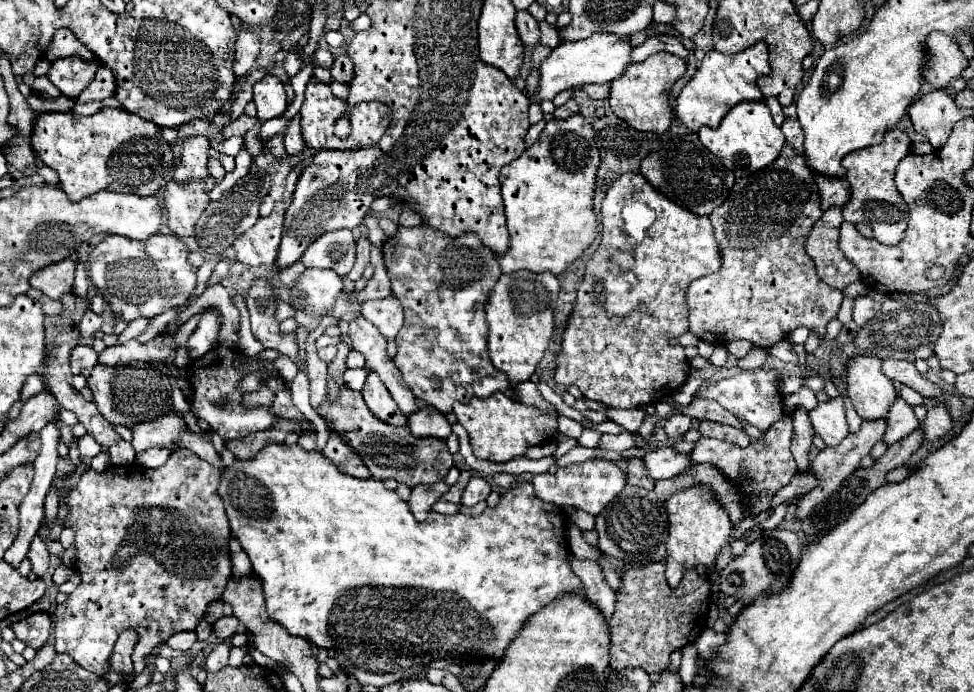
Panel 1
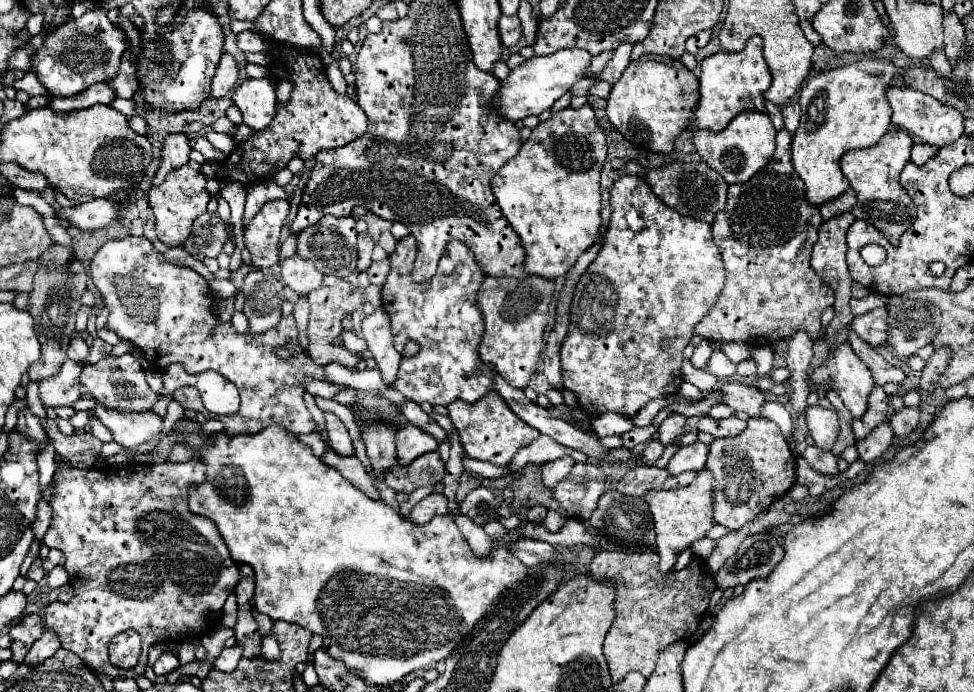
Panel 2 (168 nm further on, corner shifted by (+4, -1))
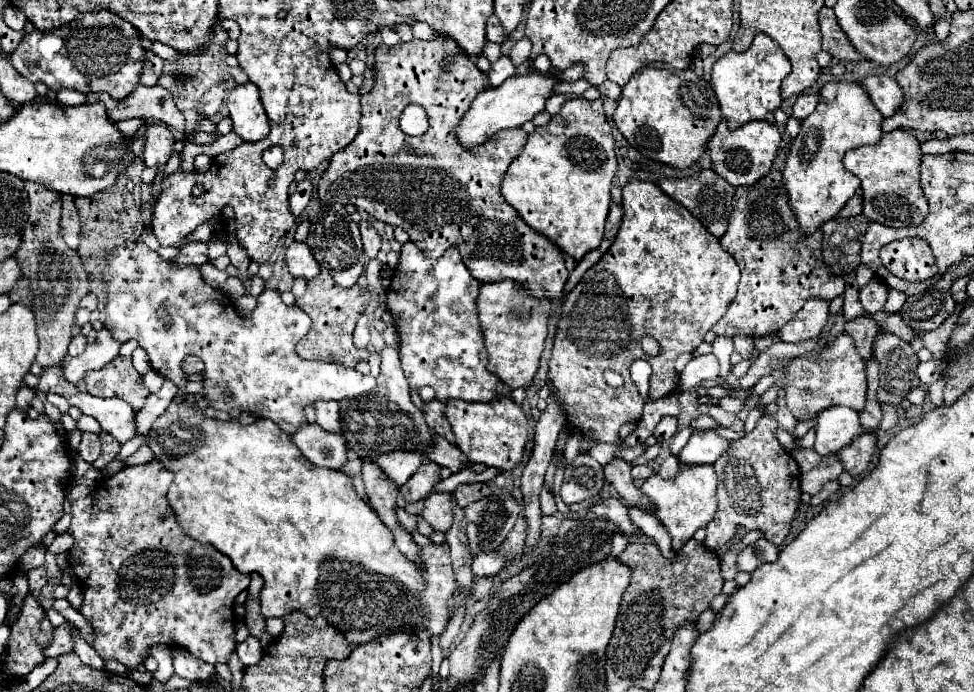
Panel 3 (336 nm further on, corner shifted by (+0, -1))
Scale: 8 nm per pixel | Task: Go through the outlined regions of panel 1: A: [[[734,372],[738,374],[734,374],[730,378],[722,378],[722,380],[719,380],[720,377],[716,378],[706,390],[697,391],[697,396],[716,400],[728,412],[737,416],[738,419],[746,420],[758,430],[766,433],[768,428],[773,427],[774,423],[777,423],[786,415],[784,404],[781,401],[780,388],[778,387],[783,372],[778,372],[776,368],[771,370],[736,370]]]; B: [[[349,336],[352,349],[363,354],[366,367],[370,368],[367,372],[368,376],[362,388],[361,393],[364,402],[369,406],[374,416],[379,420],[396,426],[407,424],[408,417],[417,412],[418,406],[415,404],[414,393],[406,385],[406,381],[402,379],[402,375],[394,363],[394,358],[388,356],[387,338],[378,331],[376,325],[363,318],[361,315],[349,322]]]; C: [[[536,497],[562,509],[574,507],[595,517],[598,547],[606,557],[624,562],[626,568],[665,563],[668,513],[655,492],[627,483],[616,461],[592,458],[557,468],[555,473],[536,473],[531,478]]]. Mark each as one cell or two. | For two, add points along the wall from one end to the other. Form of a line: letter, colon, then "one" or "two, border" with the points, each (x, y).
A: one
B: two, border (373, 370), (394, 400), (397, 408), (406, 417)
C: two, border (627, 483), (622, 488), (622, 491), (595, 517)

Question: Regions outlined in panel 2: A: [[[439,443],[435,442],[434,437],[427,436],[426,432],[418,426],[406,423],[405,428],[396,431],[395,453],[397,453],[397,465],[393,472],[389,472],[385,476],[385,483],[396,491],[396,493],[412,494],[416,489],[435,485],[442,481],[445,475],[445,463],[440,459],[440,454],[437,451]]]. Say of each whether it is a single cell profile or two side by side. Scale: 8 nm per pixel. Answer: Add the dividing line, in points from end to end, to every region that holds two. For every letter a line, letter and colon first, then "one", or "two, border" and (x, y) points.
A: two, border (436, 450), (422, 453), (403, 467), (400, 464), (397, 465)

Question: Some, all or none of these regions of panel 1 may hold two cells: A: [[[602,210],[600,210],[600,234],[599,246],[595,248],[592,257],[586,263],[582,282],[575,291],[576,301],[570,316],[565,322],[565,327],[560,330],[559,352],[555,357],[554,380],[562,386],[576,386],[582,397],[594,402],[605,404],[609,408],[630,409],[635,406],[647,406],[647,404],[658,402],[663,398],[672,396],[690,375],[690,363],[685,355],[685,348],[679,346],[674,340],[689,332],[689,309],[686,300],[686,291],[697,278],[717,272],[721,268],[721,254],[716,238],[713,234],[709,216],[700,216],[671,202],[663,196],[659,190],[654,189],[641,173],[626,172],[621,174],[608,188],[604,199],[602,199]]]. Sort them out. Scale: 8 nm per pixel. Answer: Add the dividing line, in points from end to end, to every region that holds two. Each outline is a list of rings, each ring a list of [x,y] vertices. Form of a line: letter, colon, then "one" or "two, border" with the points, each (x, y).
A: one

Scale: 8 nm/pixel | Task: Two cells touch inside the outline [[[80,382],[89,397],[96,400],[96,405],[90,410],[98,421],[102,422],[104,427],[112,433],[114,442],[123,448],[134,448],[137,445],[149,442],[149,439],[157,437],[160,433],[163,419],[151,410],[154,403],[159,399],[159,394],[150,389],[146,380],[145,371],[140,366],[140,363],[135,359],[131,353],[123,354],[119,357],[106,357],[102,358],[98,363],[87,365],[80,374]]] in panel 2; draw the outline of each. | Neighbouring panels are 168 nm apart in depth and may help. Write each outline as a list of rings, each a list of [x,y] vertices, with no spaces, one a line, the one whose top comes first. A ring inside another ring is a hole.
[[[131,353],[119,357],[102,358],[98,363],[87,365],[80,374],[80,382],[89,397],[102,403],[109,409],[120,409],[129,412],[151,411],[159,399],[159,394],[150,389],[145,371]]]
[[[96,403],[92,414],[112,433],[114,442],[123,448],[134,448],[149,442],[160,433],[163,419],[153,411],[129,412],[109,409],[102,403]]]

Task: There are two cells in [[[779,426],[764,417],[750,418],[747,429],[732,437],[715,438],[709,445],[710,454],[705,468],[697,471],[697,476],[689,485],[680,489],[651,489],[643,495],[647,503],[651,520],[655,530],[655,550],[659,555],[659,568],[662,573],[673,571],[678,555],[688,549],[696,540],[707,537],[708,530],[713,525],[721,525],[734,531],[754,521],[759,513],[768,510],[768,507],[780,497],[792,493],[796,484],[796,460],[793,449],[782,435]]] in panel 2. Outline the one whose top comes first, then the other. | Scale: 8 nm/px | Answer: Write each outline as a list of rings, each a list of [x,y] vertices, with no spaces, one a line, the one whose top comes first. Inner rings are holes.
[[[764,417],[750,418],[747,429],[732,437],[715,438],[705,468],[713,473],[713,523],[734,531],[754,521],[796,484],[793,449],[779,426]]]
[[[704,468],[689,485],[680,489],[651,489],[643,495],[647,503],[655,530],[655,550],[659,555],[659,568],[662,573],[673,571],[678,555],[688,549],[696,540],[707,537],[713,523],[713,473]]]

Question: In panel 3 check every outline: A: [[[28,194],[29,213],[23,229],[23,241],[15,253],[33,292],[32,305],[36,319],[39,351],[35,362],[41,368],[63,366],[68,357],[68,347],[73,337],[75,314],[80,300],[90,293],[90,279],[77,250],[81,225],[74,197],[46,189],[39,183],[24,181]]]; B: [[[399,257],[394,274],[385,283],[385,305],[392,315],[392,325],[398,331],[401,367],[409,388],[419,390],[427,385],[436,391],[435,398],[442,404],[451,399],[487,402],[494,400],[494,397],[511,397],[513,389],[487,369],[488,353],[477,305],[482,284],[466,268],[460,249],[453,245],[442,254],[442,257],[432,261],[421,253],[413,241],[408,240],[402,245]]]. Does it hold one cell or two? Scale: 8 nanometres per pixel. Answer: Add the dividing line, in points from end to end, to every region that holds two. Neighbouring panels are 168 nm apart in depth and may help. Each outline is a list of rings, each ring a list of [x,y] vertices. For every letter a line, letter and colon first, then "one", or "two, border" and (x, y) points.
A: two, border (61, 194), (59, 233), (61, 238), (71, 248), (76, 250)
B: one

